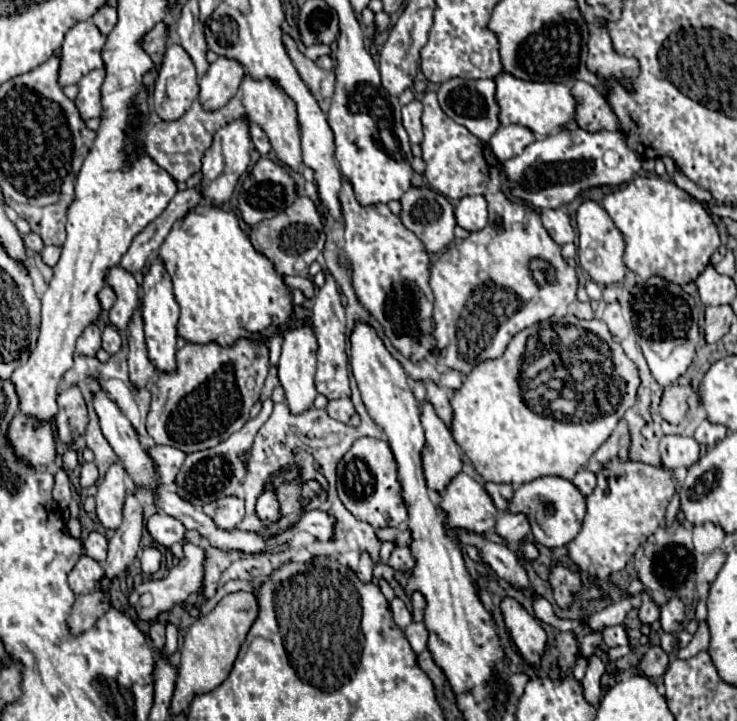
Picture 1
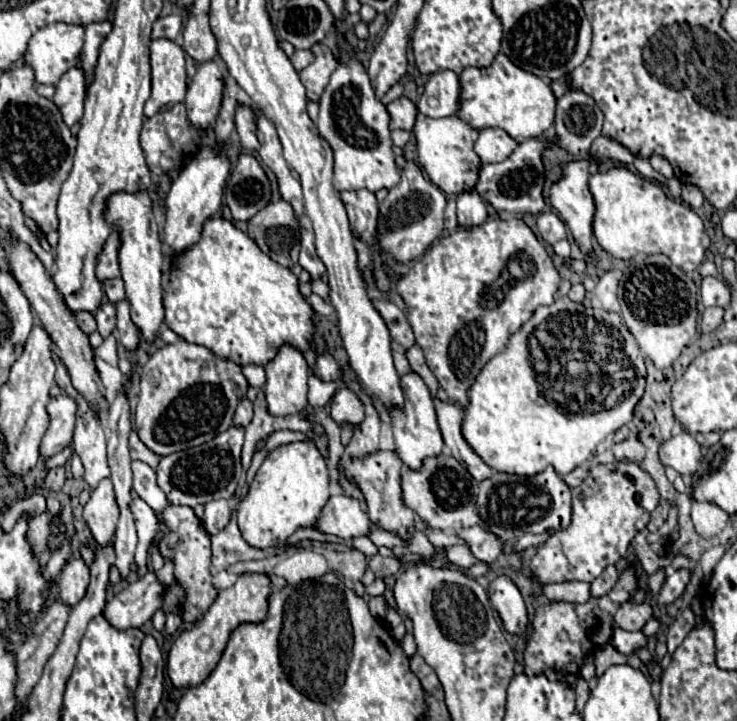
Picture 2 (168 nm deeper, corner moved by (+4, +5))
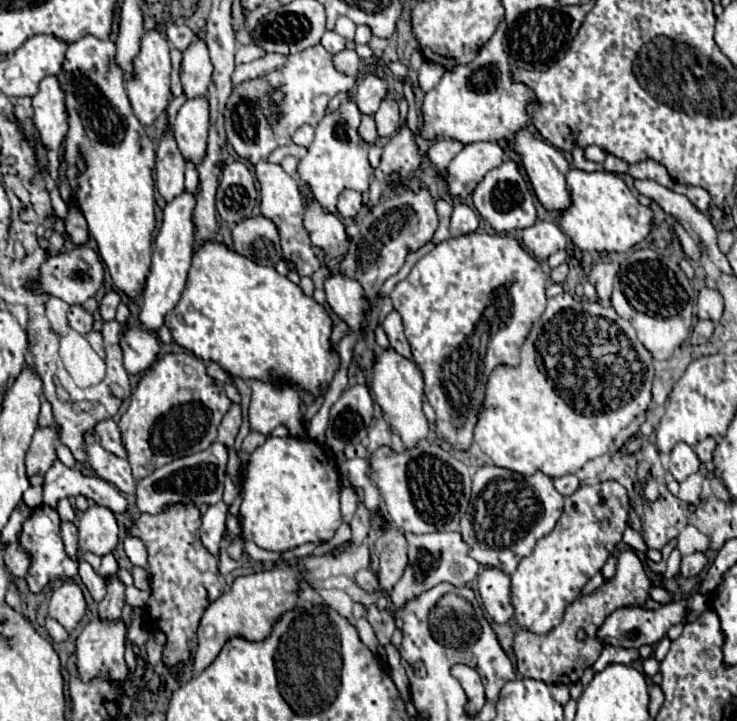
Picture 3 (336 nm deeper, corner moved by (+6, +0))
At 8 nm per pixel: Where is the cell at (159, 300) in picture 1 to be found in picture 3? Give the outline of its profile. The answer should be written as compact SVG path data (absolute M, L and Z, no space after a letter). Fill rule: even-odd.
M83 36L69 44L57 78L67 92L67 180L77 192L83 216L97 242L97 252L109 268L117 292L123 292L137 304L153 254L155 148L145 134L145 126L131 112L121 70L113 58L115 44L111 40ZM79 152L87 160L83 174L77 174L75 168Z

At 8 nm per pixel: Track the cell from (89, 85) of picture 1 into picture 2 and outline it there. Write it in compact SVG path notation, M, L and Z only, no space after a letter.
M71 67L63 73L59 83L55 85L53 103L59 107L63 121L71 127L83 117L83 101L85 101L85 79L79 67Z

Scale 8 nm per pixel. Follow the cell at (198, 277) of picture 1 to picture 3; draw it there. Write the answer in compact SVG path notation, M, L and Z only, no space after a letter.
M215 240L203 242L195 252L187 286L179 304L165 316L165 326L179 346L193 352L203 362L217 362L231 376L283 380L309 390L313 396L325 390L339 366L339 356L329 344L331 318L325 308L311 296L305 296L297 284L281 276L273 266L261 266Z

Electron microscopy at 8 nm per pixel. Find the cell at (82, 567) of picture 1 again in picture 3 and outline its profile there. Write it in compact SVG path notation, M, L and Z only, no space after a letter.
M65 580L59 588L53 590L49 602L49 616L59 620L67 632L71 632L83 618L87 608L81 588L73 580Z

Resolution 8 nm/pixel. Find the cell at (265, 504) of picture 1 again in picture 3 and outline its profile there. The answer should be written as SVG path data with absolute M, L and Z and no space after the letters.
M269 436L247 464L241 486L241 532L259 548L273 552L291 550L307 542L329 542L341 524L339 490L339 472L333 458L325 456L313 440Z

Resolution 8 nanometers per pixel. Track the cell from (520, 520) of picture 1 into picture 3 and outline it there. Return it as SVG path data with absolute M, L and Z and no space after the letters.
M433 532L433 534L405 534L409 542L409 564L401 582L397 582L391 590L391 600L397 608L401 608L413 596L433 588L439 582L451 582L453 586L467 584L479 574L479 564L469 556L469 544L461 540L459 532Z

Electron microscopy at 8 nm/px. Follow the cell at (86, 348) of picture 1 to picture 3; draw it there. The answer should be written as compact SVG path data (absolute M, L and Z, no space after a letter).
M71 306L69 308L69 314L67 314L67 320L69 320L69 326L73 330L77 330L79 334L83 334L83 336L91 332L93 316L89 312L85 312L81 306Z

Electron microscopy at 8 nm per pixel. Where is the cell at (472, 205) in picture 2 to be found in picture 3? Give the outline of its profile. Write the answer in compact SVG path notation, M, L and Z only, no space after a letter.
M455 204L453 216L451 216L451 236L463 236L471 234L479 228L479 216L473 208L467 204Z

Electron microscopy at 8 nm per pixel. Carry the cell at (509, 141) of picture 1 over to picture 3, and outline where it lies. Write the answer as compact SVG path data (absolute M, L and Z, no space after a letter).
M497 142L467 144L447 168L447 186L455 196L467 196L477 182L503 162L503 150Z

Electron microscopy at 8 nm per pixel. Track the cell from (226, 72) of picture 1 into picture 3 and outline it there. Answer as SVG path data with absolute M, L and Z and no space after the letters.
M205 96L187 100L177 118L173 122L175 140L183 158L199 164L205 156L207 148L207 128L209 128L209 104L205 104Z

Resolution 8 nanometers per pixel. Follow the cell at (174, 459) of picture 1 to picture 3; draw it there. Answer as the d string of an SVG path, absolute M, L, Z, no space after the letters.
M105 420L101 424L97 424L95 428L97 436L99 436L99 442L105 450L113 452L115 456L119 458L125 458L125 444L123 444L123 436L121 436L121 430L117 428L117 424L113 420Z

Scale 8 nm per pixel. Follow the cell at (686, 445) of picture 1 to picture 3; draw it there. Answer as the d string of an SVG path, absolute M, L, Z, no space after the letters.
M679 442L673 450L671 450L671 460L669 460L669 472L673 474L673 478L677 482L685 482L685 478L689 474L695 474L699 470L701 462L697 458L697 454L693 452L693 448L685 442Z

